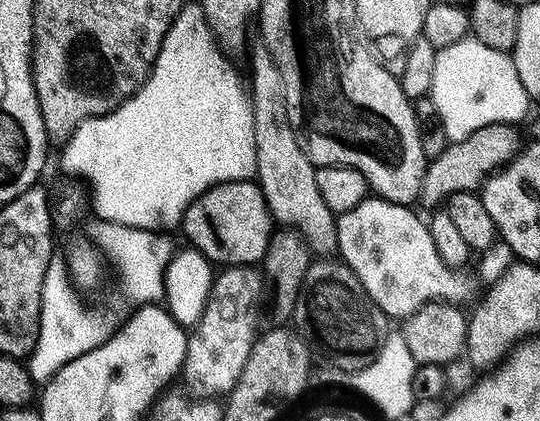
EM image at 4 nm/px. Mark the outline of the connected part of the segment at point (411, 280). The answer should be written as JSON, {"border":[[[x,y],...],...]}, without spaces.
{"border":[[[369,197],[354,205],[354,209],[339,212],[336,220],[339,258],[348,264],[358,281],[362,281],[366,293],[370,293],[385,315],[397,321],[407,319],[425,303],[439,301],[464,305],[472,295],[472,283],[463,275],[465,272],[448,267],[442,257],[438,257],[438,249],[434,249],[434,237],[430,237],[427,222],[423,218],[420,220],[412,210],[411,206],[392,203],[389,199]]]}

